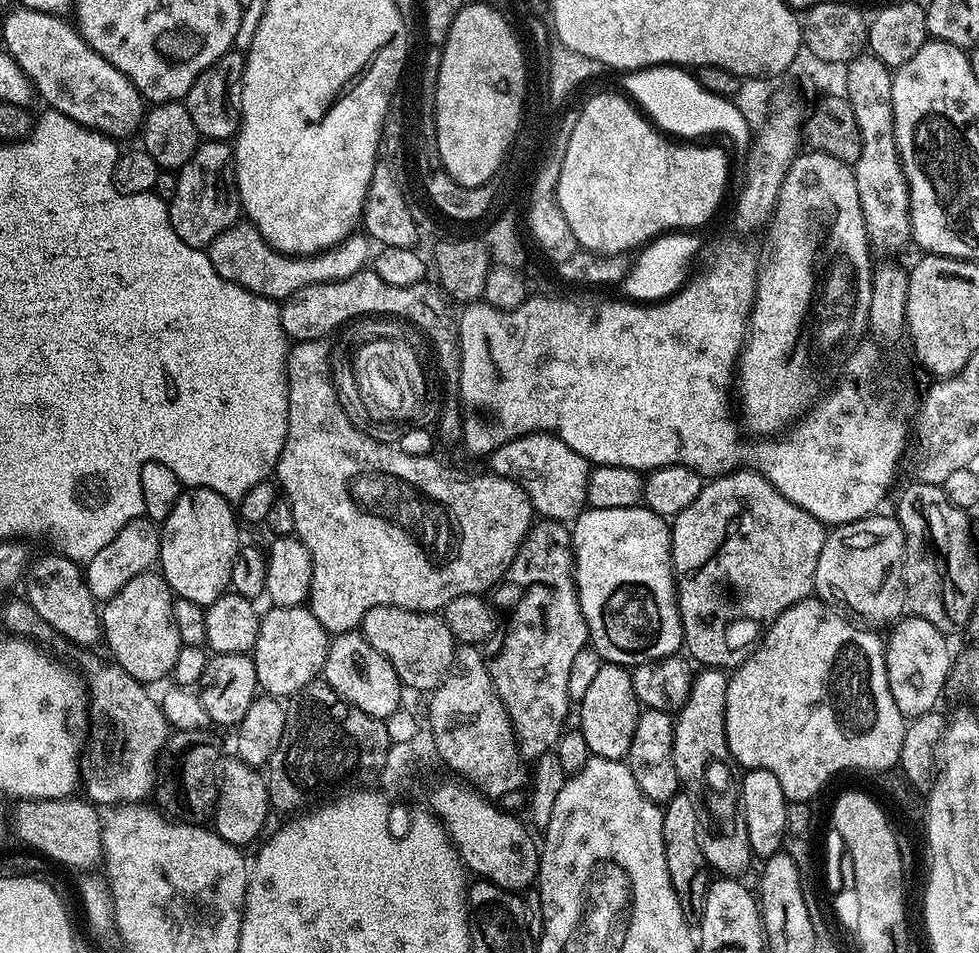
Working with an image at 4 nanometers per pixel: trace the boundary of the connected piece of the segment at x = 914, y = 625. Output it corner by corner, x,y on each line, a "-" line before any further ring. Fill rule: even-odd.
914,615
901,619
892,630
886,636
884,657
894,703
905,718
931,712
939,705
936,703
944,692
944,683
947,682
948,671
952,668
952,652
948,649
949,637
930,622

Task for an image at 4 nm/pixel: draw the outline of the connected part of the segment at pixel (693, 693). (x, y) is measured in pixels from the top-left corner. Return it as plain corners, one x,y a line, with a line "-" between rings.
705,667
692,677
689,696
674,716
674,766
682,781
683,791
691,798
696,807
701,827
696,829
698,842
702,846
702,854
706,858
709,869
716,868
721,877
736,878
748,868
748,863
754,860
750,838
746,834
746,826
740,803
740,780
728,768
737,767
736,759
732,757
730,746
726,742
726,686
728,676
719,668

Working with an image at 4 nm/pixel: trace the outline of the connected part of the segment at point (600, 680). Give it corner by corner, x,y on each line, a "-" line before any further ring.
601,663
598,675
587,688
586,698
579,700
578,708
578,730
586,738
586,746
590,746
593,756
624,760
630,750
630,742
634,742
634,726
638,726
642,711
641,702
635,696
631,671
622,664

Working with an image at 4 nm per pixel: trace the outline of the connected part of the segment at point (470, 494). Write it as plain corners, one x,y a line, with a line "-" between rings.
301,340
291,345
290,351
286,357
288,366
288,429
286,430
286,442
284,449
280,455
280,460
276,464
274,473
275,479
278,481
279,487
282,489
283,495
292,504
294,510
294,526
296,527
295,535
306,546
306,550
310,550
310,562
312,563
312,581
310,582
310,590
308,591
307,607
312,609
314,618
318,618
318,622
322,622
322,626
329,634
339,634
341,632
351,632
359,629
362,618
366,614
366,610
374,610
374,606
398,606
405,608
411,612
430,612
439,613
454,598
459,596
474,596
477,594
487,593
487,588
492,588
501,579
505,579
506,573
511,568
514,558
518,554
518,550
524,545
524,539
534,527
534,511
530,498
515,480
510,480
506,476
498,476
495,474
487,474
488,476
455,476
447,463
440,459
437,464
432,464
432,460
408,460
408,456
400,456
397,452
387,452
385,449
376,448
376,444
372,444
372,440
364,440
364,436
360,436
360,432
352,432
352,428
348,428
348,422
344,420
344,416
340,416
339,408
336,407
334,397
330,389
328,389
328,371
324,368
324,344
315,344
313,340

